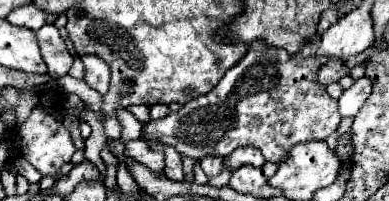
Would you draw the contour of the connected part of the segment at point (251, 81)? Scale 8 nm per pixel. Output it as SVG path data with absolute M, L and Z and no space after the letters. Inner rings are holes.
M319 33L293 55L267 45L263 39L255 39L243 61L229 69L211 93L181 105L177 113L143 123L141 139L173 147L179 155L187 155L195 161L207 155L225 157L237 147L251 145L261 149L271 163L281 163L291 145L327 139L327 135L339 127L341 115L337 111L337 99L329 97L325 85L317 79L319 67L329 61L317 55L317 47ZM267 71L277 71L277 77L267 75Z

